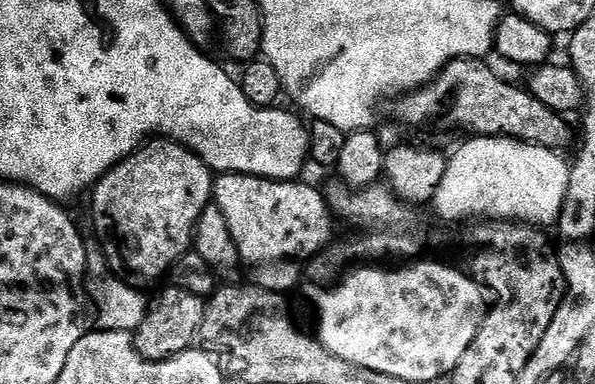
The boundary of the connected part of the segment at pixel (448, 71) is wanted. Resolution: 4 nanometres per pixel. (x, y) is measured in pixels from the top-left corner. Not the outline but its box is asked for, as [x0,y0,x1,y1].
[395,58,574,152]

